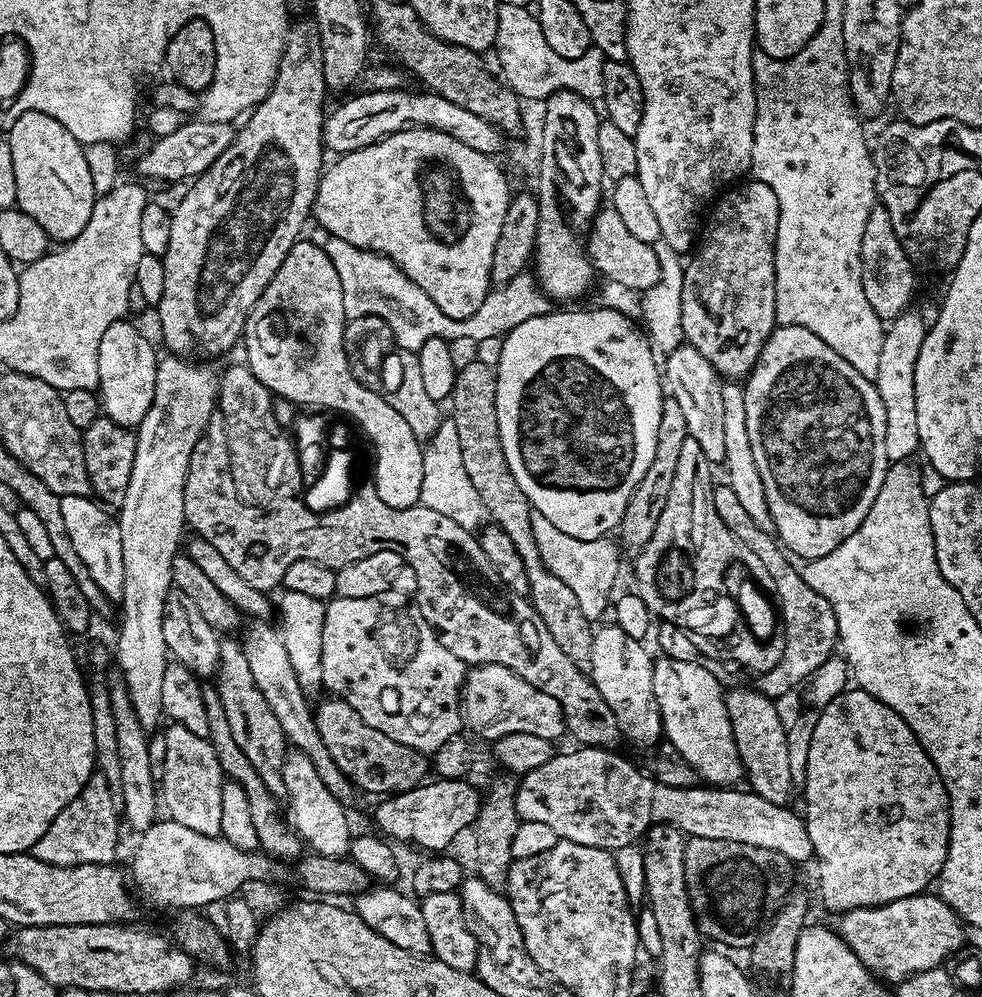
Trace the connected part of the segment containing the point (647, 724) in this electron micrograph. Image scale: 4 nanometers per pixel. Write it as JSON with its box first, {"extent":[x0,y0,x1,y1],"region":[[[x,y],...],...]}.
{"extent":[590,622,664,746],"region":[[[609,622],[605,628],[597,627],[594,632],[590,678],[594,686],[598,686],[598,694],[606,698],[606,706],[614,710],[614,718],[623,739],[633,740],[636,744],[656,746],[664,736],[664,723],[658,698],[654,698],[654,656],[644,646],[641,641],[630,638],[615,622]]]}

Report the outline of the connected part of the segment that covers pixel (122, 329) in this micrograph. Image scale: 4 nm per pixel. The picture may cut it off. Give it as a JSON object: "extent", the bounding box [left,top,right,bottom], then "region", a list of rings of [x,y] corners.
{"extent":[98,319,158,429],"region":[[[127,319],[114,322],[98,346],[98,395],[103,415],[123,428],[135,429],[146,418],[150,402],[154,402],[154,382],[158,355],[152,344]]]}

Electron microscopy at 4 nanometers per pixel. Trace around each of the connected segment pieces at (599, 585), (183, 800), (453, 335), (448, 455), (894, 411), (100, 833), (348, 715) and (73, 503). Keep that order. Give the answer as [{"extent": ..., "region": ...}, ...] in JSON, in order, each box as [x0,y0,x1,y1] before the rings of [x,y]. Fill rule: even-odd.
[{"extent":[532,511,621,621],"region":[[[538,511],[532,513],[532,529],[534,530],[534,542],[538,542],[538,554],[542,554],[544,565],[554,574],[558,574],[558,578],[562,578],[562,582],[566,582],[566,586],[570,586],[570,590],[574,590],[574,595],[578,598],[578,606],[582,606],[582,614],[586,614],[586,618],[590,621],[599,621],[599,616],[604,611],[609,611],[610,598],[608,602],[608,595],[611,594],[612,587],[616,584],[616,575],[620,572],[621,553],[618,551],[617,545],[615,543],[612,545],[611,539],[608,538],[598,540],[570,538],[570,534],[562,534],[562,530],[558,530],[558,526],[554,526],[550,522],[550,518],[546,518]]]},{"extent":[158,723,226,836],"region":[[[169,723],[163,729],[166,738],[166,774],[158,784],[162,804],[168,807],[167,815],[198,834],[219,836],[222,830],[222,786],[226,777],[218,762],[212,741],[206,736],[193,734],[186,726]]]},{"extent":[323,236,554,352],"region":[[[328,236],[323,241],[324,252],[334,262],[338,270],[338,282],[342,282],[342,306],[348,320],[363,316],[382,318],[387,331],[392,331],[396,339],[395,347],[405,352],[419,352],[422,342],[430,338],[442,338],[449,342],[456,340],[492,340],[503,337],[514,326],[522,326],[535,316],[544,316],[553,311],[554,304],[531,275],[521,274],[508,280],[506,284],[493,287],[488,296],[470,314],[470,318],[450,318],[434,306],[434,298],[426,294],[388,256],[379,256],[377,252],[368,252],[365,248],[350,246],[337,236]]]},{"extent":[420,418,486,530],"region":[[[450,418],[441,419],[438,430],[423,445],[423,450],[420,503],[430,510],[438,510],[438,514],[446,514],[446,518],[454,518],[458,526],[469,530],[479,529],[486,520],[484,503],[478,490],[474,490],[474,482],[470,482],[470,474],[466,474],[466,466],[462,466],[458,429]]]},{"extent":[875,310,929,462],"region":[[[906,310],[901,316],[887,325],[882,354],[878,354],[878,374],[875,378],[876,389],[882,398],[882,406],[886,409],[886,458],[889,462],[897,460],[911,461],[912,455],[920,452],[920,439],[918,438],[918,406],[914,398],[914,366],[918,362],[918,350],[922,350],[922,342],[926,338],[929,325],[913,310]]]},{"extent":[30,770,122,868],"region":[[[99,770],[93,771],[86,786],[82,786],[82,790],[77,796],[64,807],[62,814],[58,814],[58,818],[54,818],[54,822],[50,822],[46,834],[42,834],[42,838],[38,838],[36,845],[30,849],[30,855],[47,864],[67,868],[73,868],[79,864],[112,864],[115,861],[116,851],[120,848],[120,824],[122,828],[118,800],[112,791],[110,782]]]},{"extent":[314,698,430,794],"region":[[[326,698],[314,708],[318,734],[330,750],[330,758],[357,789],[364,792],[382,792],[395,794],[416,788],[425,783],[430,772],[430,760],[427,755],[416,749],[410,749],[388,738],[380,730],[368,726],[357,710],[346,701],[337,698]],[[426,775],[426,776],[424,776]]]},{"extent":[61,496,122,601],"region":[[[61,496],[62,518],[66,521],[66,534],[70,534],[70,542],[78,550],[82,562],[86,562],[86,570],[98,582],[98,586],[107,594],[109,600],[119,601],[122,594],[122,530],[119,519],[112,516],[107,507],[101,506],[95,499],[87,496]]]}]

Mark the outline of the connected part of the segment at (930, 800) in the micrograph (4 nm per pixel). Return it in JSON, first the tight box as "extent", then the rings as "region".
{"extent":[802,686,950,914],"region":[[[859,686],[851,690],[845,690],[835,696],[829,704],[819,709],[820,717],[818,726],[814,726],[814,738],[810,738],[810,762],[806,762],[806,782],[802,789],[805,808],[802,808],[802,815],[805,824],[808,825],[812,850],[818,862],[820,874],[818,876],[818,888],[823,904],[834,914],[848,912],[850,909],[872,908],[874,905],[889,904],[897,901],[898,898],[906,898],[919,895],[928,878],[924,875],[924,868],[938,870],[946,862],[948,853],[948,839],[950,838],[950,814],[948,808],[948,796],[944,793],[944,782],[940,779],[934,762],[926,754],[926,750],[918,742],[914,730],[904,719],[886,702],[878,702],[868,692],[864,692]]]}

